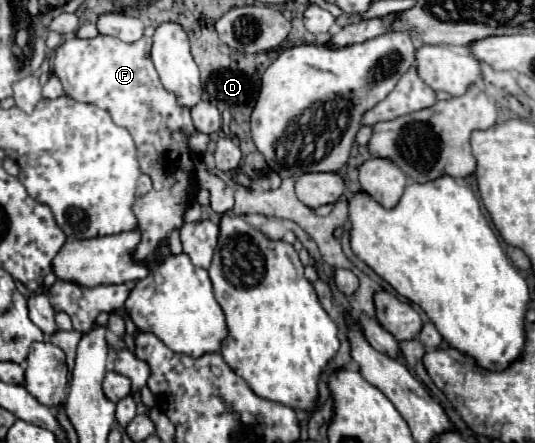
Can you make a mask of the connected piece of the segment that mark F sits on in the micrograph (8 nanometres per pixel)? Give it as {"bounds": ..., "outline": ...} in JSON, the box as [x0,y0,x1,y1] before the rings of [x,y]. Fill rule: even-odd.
{"bounds":[54,35,196,243],"outline":[[[98,35],[94,39],[76,39],[74,37],[74,39],[64,41],[56,49],[56,57],[54,57],[54,73],[60,79],[60,83],[64,85],[64,93],[68,97],[72,97],[74,101],[92,103],[92,105],[108,111],[116,125],[128,129],[128,133],[132,135],[132,139],[138,147],[140,167],[146,175],[150,175],[150,179],[154,183],[152,193],[138,197],[134,203],[134,215],[138,217],[138,223],[142,229],[142,243],[158,243],[160,235],[170,235],[170,231],[174,227],[184,225],[182,215],[190,203],[188,191],[186,191],[188,179],[192,179],[194,171],[196,171],[196,159],[188,151],[188,145],[186,145],[188,137],[194,133],[190,109],[182,109],[176,103],[176,97],[162,87],[152,61],[146,59],[146,53],[150,51],[150,47],[152,47],[150,37],[144,37],[144,39],[136,41],[134,45],[126,45],[118,37],[110,37],[110,35]]]}

